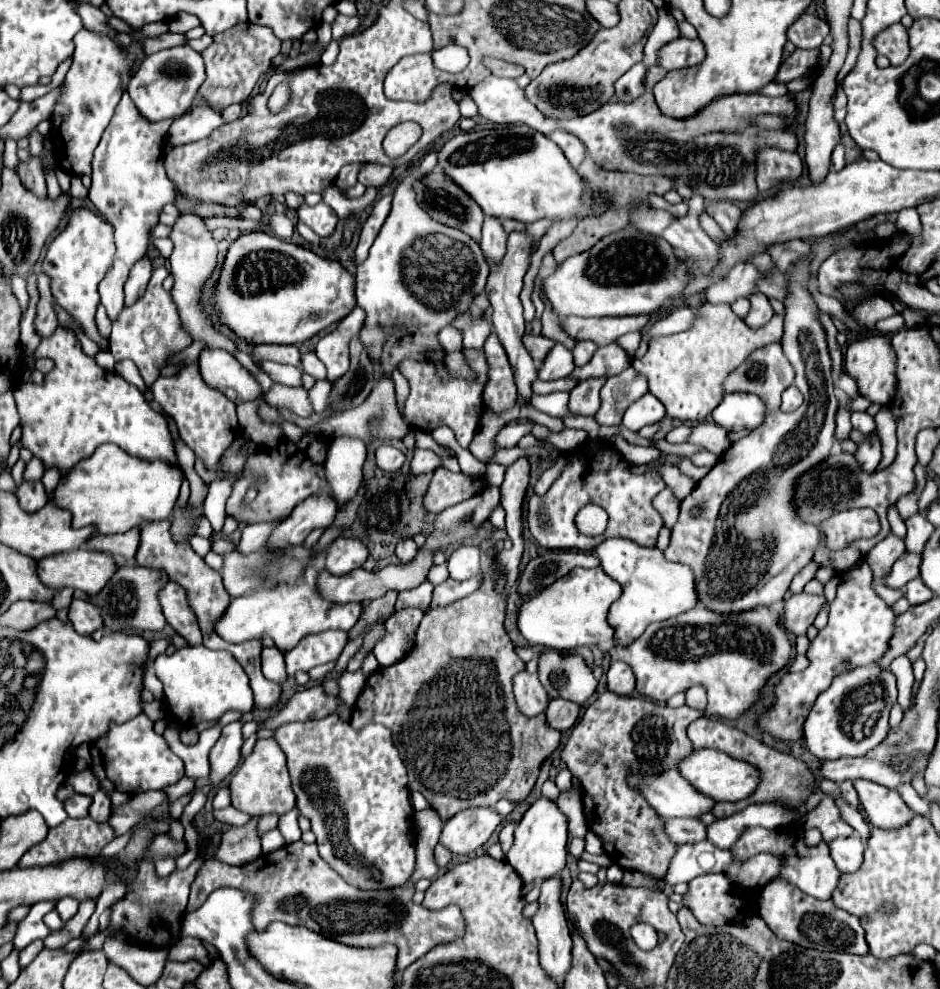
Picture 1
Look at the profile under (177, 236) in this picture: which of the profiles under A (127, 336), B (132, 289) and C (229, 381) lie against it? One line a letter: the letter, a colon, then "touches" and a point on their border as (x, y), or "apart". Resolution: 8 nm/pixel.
A: touches (180, 316)
B: apart
C: touches (220, 348)

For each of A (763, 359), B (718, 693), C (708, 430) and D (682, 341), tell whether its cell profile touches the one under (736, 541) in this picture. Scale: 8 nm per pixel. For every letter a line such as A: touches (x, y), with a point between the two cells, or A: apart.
A: touches (789, 362)
B: touches (731, 612)
C: touches (727, 449)
D: touches (783, 329)

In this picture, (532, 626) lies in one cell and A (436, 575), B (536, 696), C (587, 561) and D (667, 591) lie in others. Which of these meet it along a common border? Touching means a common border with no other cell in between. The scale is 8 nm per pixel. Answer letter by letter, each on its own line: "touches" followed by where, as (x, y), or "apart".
A: apart
B: apart
C: touches (562, 576)
D: touches (612, 602)

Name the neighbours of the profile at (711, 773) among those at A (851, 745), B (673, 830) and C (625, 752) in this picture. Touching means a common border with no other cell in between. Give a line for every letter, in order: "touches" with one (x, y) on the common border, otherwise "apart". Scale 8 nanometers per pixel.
A: apart
B: apart
C: touches (683, 757)

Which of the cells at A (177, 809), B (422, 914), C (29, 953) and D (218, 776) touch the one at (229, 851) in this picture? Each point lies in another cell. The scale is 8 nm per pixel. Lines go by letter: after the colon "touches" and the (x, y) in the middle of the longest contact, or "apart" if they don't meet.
A: apart
B: touches (234, 864)
C: apart
D: apart

